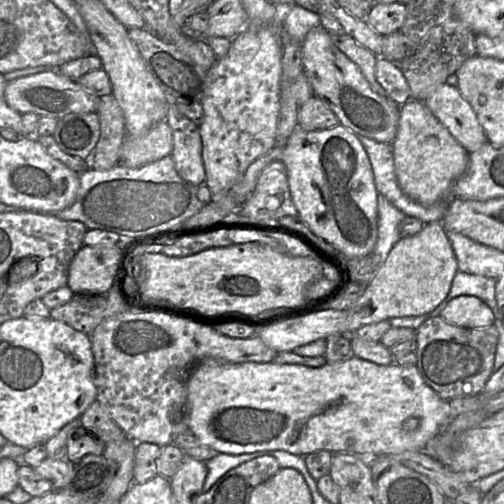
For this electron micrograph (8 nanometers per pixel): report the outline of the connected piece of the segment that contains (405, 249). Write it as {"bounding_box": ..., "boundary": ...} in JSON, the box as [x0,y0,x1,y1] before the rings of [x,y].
{"bounding_box":[345,221,458,335],"boundary":[[[434,221],[413,236],[401,237],[393,246],[376,276],[366,286],[363,294],[346,311],[345,334],[351,335],[362,326],[398,317],[420,316],[432,312],[448,295],[454,276],[458,272],[455,253],[442,223]]]}

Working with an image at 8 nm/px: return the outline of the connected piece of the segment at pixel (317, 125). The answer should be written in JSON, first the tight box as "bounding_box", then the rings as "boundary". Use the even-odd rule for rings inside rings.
{"bounding_box":[298,96,340,131],"boundary":[[[317,96],[311,97],[298,111],[298,127],[304,131],[329,129],[340,124],[334,112]]]}

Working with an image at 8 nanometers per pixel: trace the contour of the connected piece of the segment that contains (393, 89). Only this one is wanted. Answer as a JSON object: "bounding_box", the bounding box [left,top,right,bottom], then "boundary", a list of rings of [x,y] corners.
{"bounding_box":[375,57,411,106],"boundary":[[[378,57],[375,76],[388,98],[397,105],[402,106],[411,99],[409,85],[398,64]]]}

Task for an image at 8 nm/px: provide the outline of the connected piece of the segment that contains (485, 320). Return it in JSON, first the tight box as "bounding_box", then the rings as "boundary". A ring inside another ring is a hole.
{"bounding_box":[441,295,493,329],"boundary":[[[460,295],[450,300],[441,312],[446,322],[468,329],[484,329],[493,325],[492,310],[476,296]]]}

